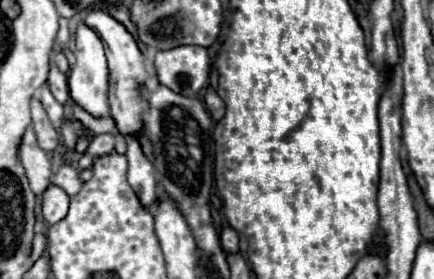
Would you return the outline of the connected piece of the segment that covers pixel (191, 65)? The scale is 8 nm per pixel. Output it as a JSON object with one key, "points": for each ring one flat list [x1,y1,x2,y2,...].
{"points":[[180,45,170,51,158,51,154,65,160,83,180,95,196,97,208,85,210,55,204,47]]}

